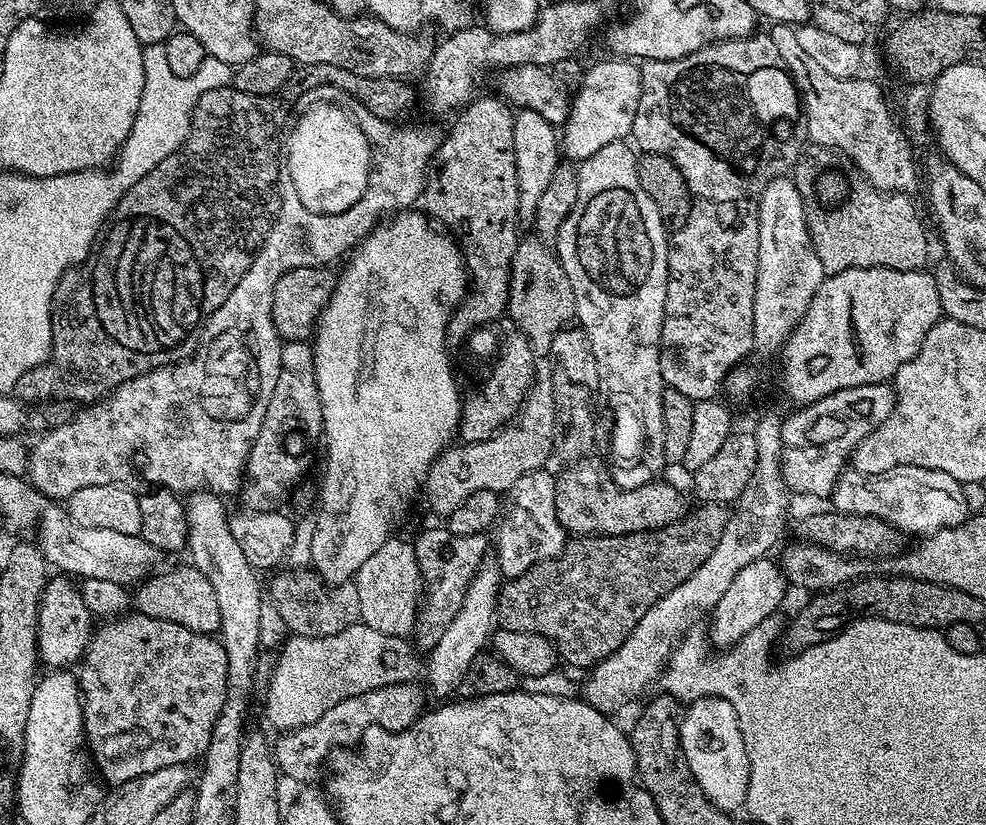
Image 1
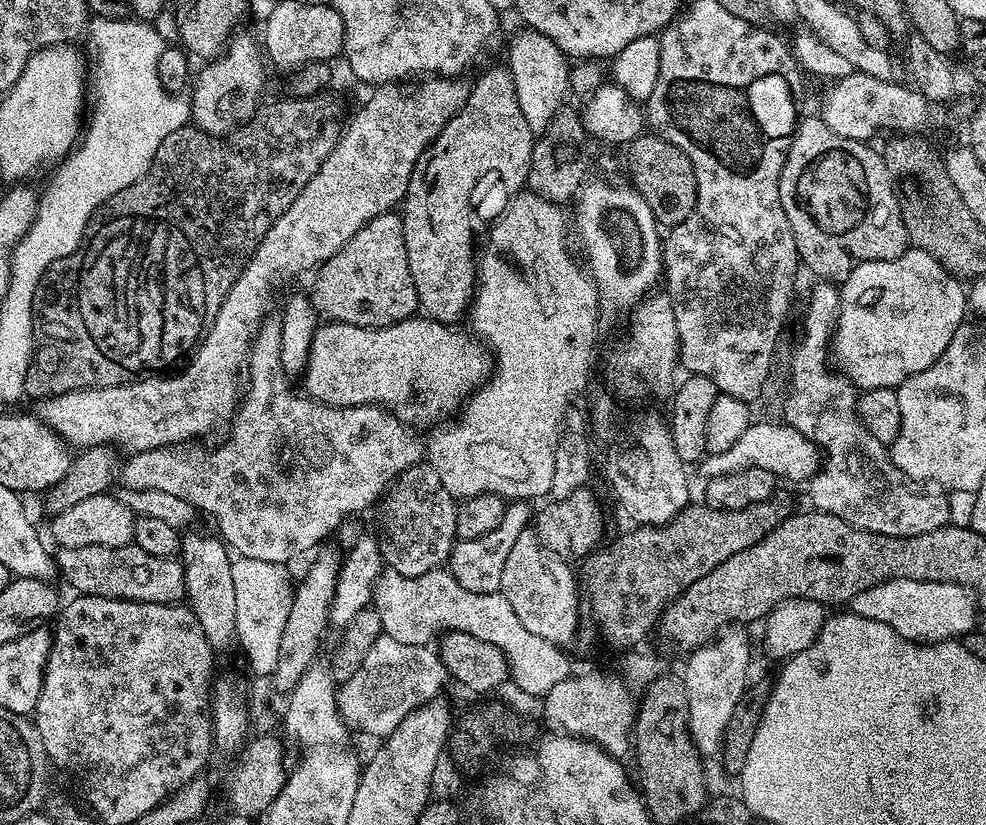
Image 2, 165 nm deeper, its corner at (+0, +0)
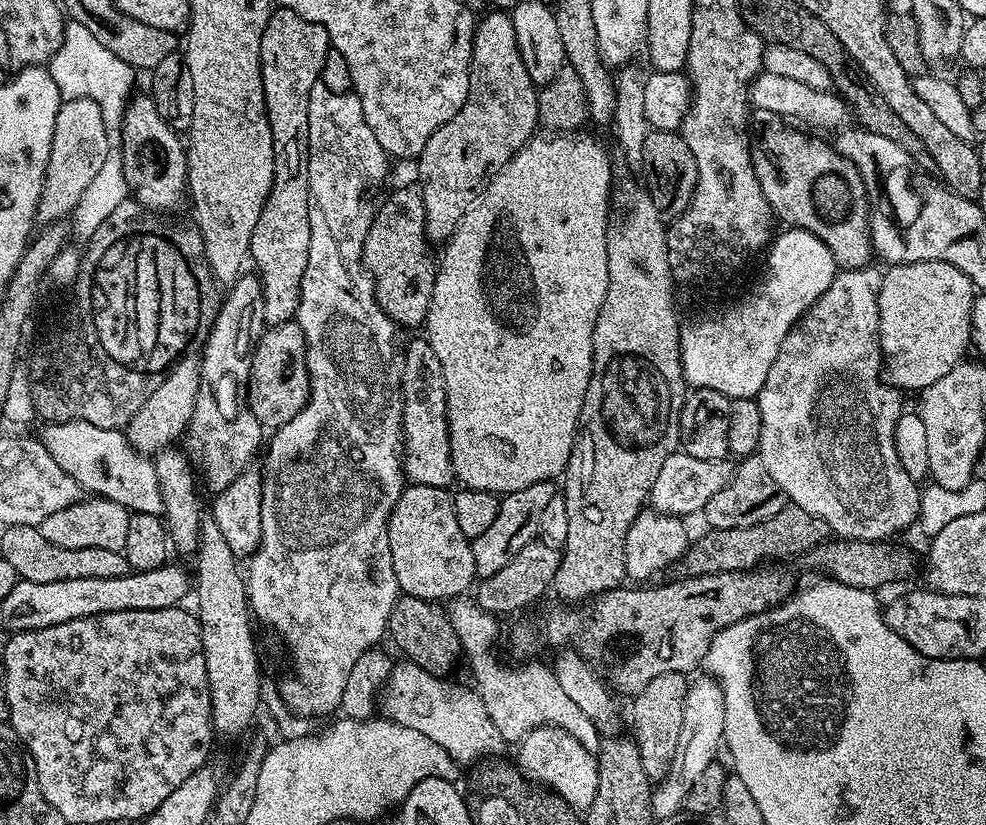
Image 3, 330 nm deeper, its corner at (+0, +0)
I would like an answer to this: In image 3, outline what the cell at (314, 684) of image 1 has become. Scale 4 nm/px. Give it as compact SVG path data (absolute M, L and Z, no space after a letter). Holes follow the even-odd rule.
M411 662L397 663L382 689L382 712L387 719L419 732L425 741L433 740L460 764L472 764L479 756L492 756L506 742L498 734L479 691L444 685L439 675Z

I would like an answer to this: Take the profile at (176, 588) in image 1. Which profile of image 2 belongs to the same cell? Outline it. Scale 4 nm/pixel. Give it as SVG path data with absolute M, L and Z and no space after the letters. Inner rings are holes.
M134 542L123 544L120 548L114 546L60 548L54 557L59 579L64 579L73 588L71 591L81 596L101 596L111 600L133 600L155 604L178 604L185 599L183 563L170 556L158 558L154 554L146 554L146 550L142 550Z

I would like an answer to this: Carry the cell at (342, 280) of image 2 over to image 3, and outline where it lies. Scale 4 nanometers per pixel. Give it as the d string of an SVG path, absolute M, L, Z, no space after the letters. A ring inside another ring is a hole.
M419 187L394 189L375 209L364 243L364 267L376 287L377 302L401 329L419 329L430 310L438 264L428 247L423 191Z

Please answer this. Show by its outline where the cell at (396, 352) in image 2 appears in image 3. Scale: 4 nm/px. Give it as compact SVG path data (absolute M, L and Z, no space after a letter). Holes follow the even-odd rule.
M289 322L278 324L267 329L268 333L261 335L255 341L252 353L252 377L248 380L248 396L250 397L250 410L258 417L265 429L275 430L290 422L294 414L298 414L306 406L308 395L312 392L312 383L308 377L308 362L304 331L299 324Z

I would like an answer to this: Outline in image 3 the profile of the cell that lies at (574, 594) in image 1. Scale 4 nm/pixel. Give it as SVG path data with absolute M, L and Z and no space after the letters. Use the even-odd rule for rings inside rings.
M788 502L764 522L754 522L754 526L738 526L738 530L708 528L705 533L697 540L695 537L684 553L682 567L688 576L709 576L711 572L742 572L772 562L768 560L800 556L808 551L811 553L829 539L830 529L817 516Z

